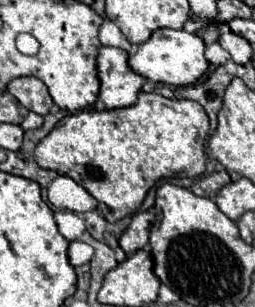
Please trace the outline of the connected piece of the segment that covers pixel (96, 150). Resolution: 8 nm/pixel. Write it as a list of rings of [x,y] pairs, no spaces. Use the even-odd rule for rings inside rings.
[[[139,92],[139,100],[133,106],[119,110],[81,110],[73,116],[65,116],[55,128],[37,144],[35,162],[41,168],[55,170],[57,174],[73,178],[81,184],[99,204],[97,210],[107,222],[117,222],[133,214],[141,204],[149,188],[157,180],[169,176],[197,178],[205,172],[205,138],[209,134],[207,112],[195,100],[165,98],[161,94]]]

